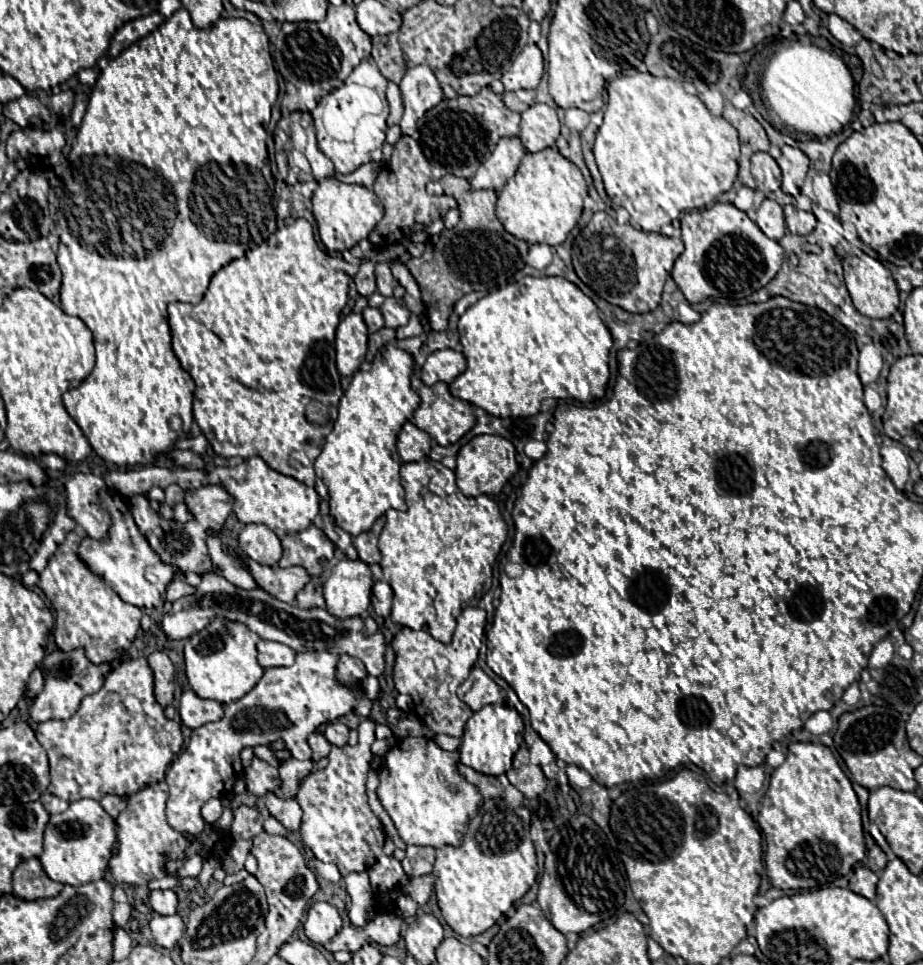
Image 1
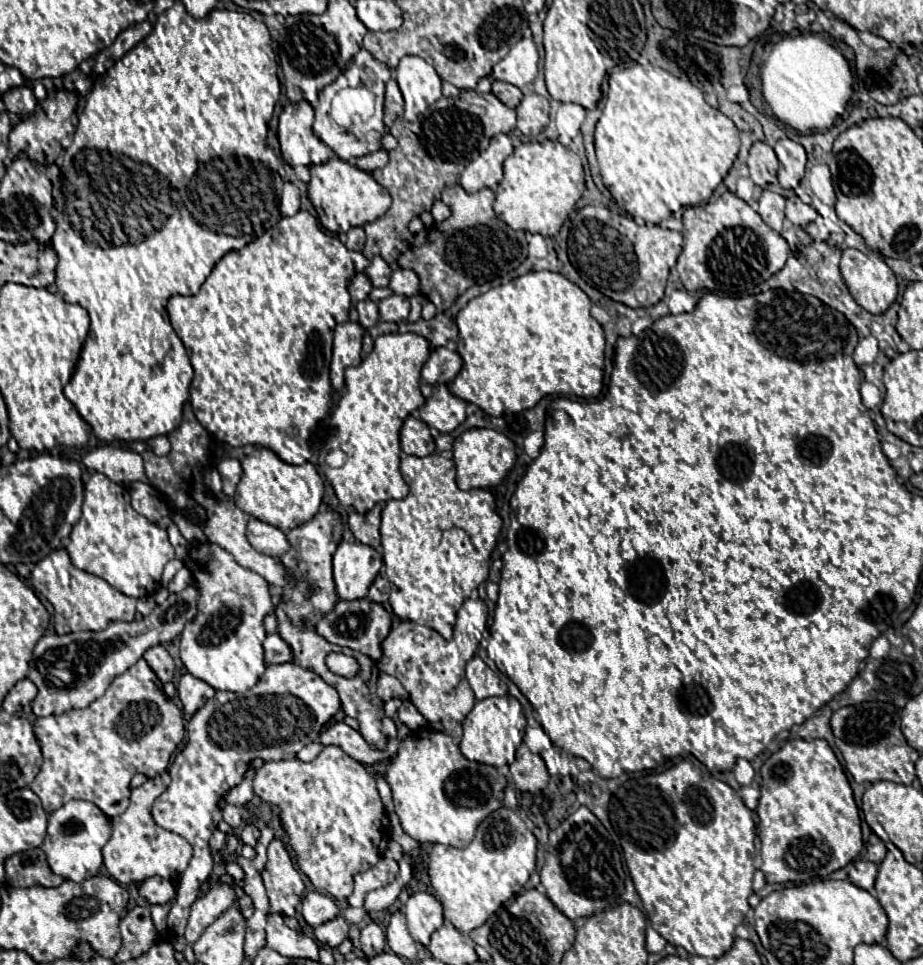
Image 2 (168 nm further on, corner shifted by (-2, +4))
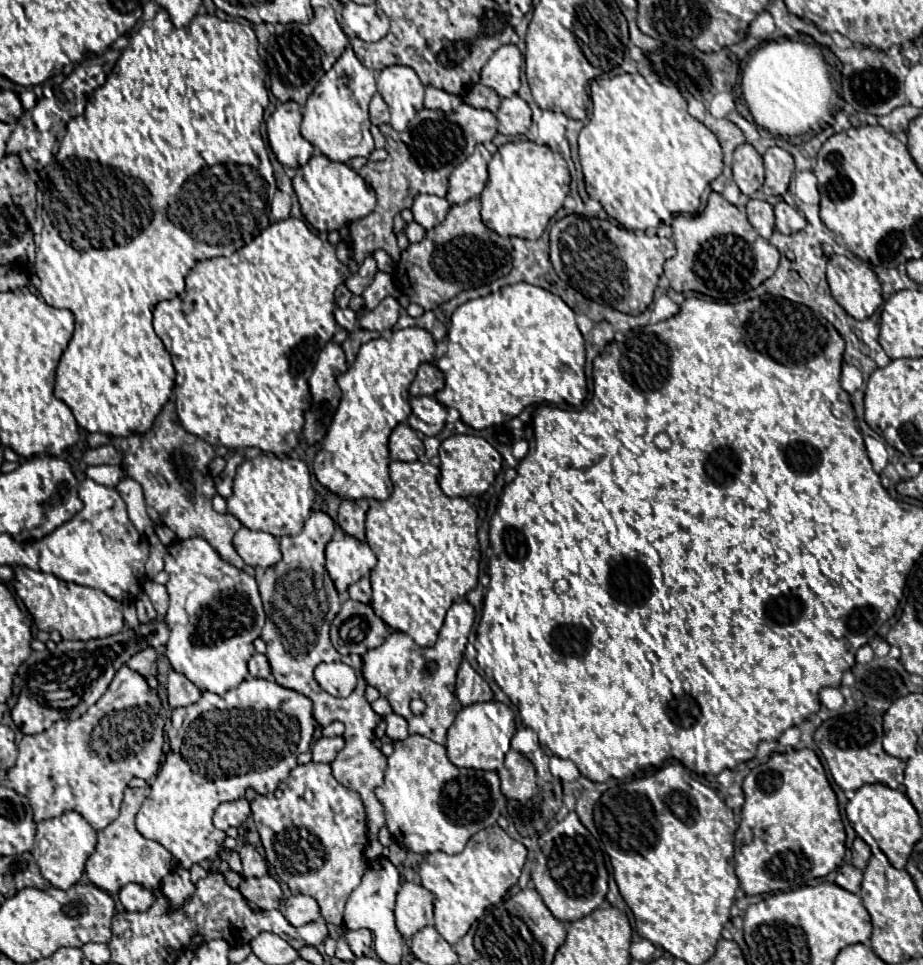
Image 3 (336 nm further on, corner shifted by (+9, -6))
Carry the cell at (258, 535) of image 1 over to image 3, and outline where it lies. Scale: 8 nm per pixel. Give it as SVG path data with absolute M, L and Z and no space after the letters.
M246 527L234 535L234 547L238 555L252 567L266 569L276 565L282 557L276 537L264 531L250 531Z

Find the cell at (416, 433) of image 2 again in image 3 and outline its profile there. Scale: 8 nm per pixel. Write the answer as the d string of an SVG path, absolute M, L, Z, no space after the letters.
M406 423L396 425L396 429L390 435L390 459L412 463L422 457L424 457L424 443L418 439L416 431Z

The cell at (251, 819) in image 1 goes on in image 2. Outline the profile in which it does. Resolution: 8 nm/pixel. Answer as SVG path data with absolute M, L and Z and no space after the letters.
M247 825L247 827L243 827L243 831L241 831L241 841L243 843L247 843L247 845L251 845L251 847L255 847L257 845L257 841L259 841L259 829L255 827L255 825Z

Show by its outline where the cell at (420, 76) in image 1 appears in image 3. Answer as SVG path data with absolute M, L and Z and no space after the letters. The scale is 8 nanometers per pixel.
M392 65L378 73L378 93L386 99L396 131L408 128L409 121L424 107L424 85L416 71L404 65Z

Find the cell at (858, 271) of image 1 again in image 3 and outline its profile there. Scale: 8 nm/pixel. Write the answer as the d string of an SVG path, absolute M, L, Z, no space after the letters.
M832 255L828 259L826 275L832 297L858 321L872 317L872 313L884 303L880 281L870 267L862 269L844 255Z

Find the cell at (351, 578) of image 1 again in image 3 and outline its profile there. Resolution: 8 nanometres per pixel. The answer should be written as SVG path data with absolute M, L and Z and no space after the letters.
M342 535L332 539L326 545L326 571L334 581L340 595L346 595L348 587L354 585L376 565L376 555L366 543L358 543L358 539Z

